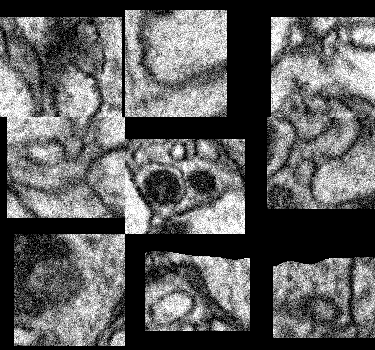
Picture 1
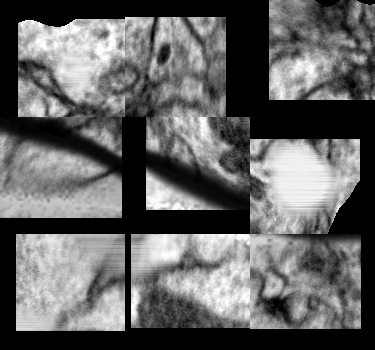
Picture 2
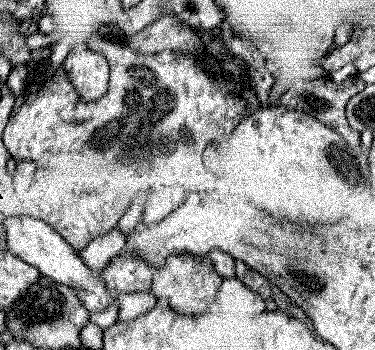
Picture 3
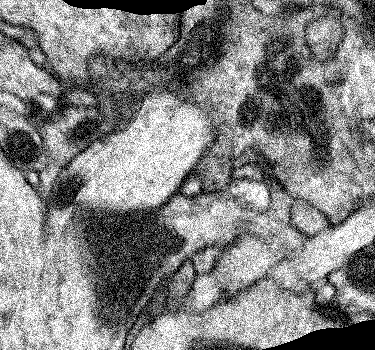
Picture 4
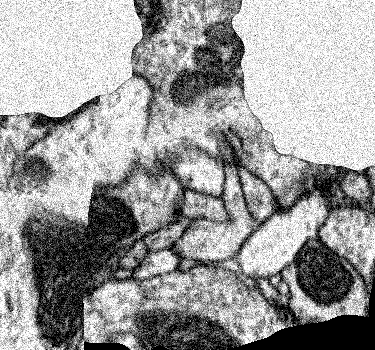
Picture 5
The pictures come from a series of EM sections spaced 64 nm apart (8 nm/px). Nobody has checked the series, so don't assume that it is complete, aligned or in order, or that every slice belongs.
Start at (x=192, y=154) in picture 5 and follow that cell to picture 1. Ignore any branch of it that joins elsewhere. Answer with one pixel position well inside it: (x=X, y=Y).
(x=362, y=36)

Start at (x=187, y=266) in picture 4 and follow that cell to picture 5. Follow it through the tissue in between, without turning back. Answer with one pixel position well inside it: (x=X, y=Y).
(x=133, y=259)

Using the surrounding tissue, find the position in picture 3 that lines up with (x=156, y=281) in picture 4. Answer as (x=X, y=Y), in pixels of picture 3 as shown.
(x=276, y=279)

